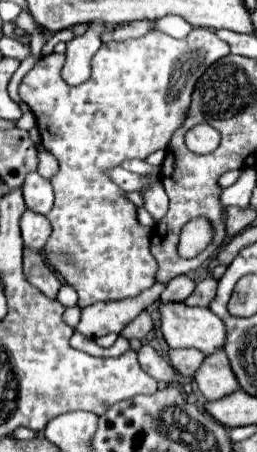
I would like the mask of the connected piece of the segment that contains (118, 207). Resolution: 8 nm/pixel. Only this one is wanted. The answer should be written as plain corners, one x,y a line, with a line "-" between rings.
192,28
192,32
182,40
156,30
138,40
102,44
90,62
92,76
80,86
70,86
62,80
60,72
64,66
64,54
42,56
24,76
20,84
20,98
36,116
42,146
52,152
60,164
58,174
50,180
56,198
54,208
46,216
52,224
52,236
44,246
44,256
46,262
54,266
58,276
76,288
80,308
99,300
132,298
154,284
158,264
150,254
152,228
138,224
136,206
106,176
106,172
120,166
126,158
144,160
158,148
166,148
170,136
186,118
194,82
212,62
226,54
230,54
230,48
216,36
214,30

